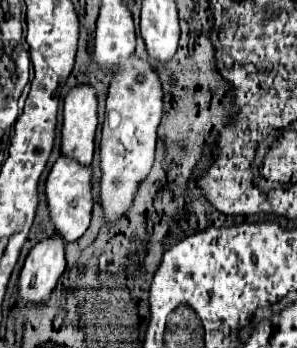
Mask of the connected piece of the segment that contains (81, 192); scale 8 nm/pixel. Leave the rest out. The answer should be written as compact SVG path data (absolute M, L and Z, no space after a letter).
M61 156L51 172L49 178L45 182L45 194L47 194L47 202L49 202L49 214L51 214L51 222L55 226L55 230L67 240L67 242L75 242L79 236L83 236L83 232L89 228L91 222L91 210L93 210L93 192L91 192L91 178L93 178L93 170L91 166L79 164L73 158Z

